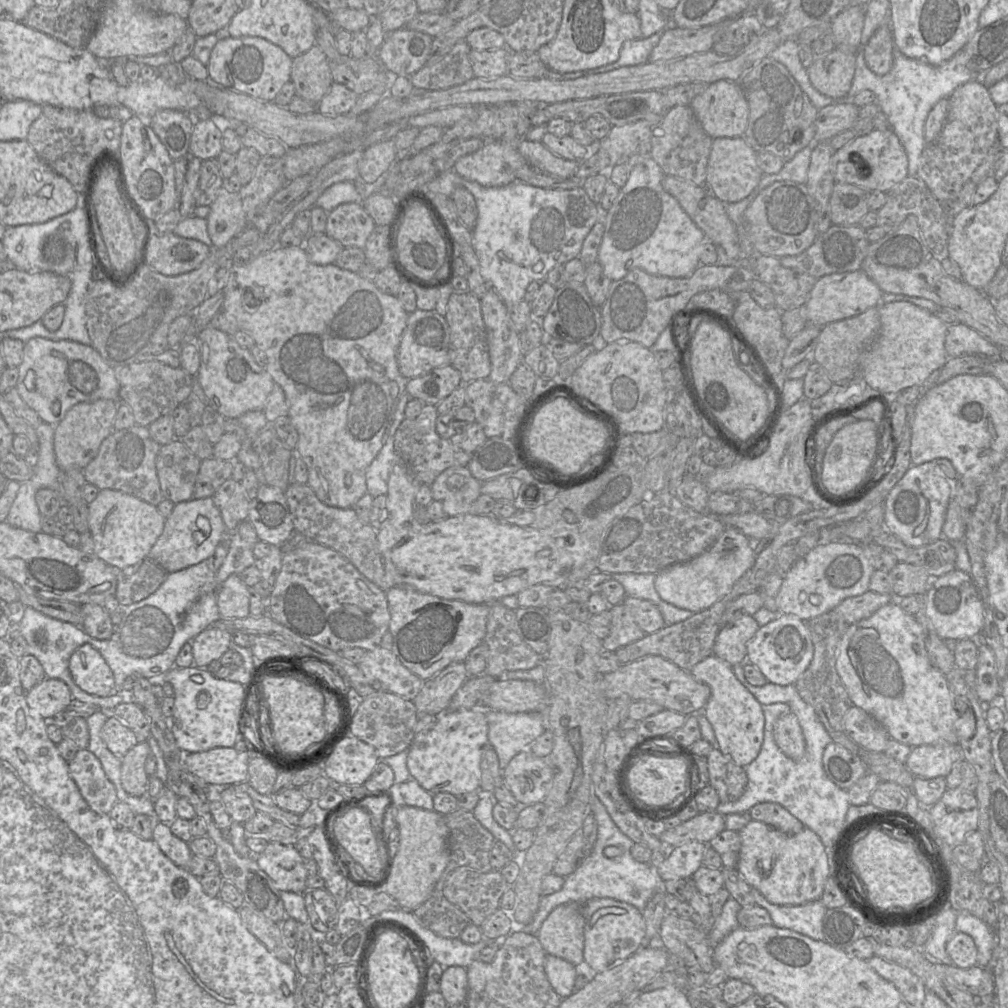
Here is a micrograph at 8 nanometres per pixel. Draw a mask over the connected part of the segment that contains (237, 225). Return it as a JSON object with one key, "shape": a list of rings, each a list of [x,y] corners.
{"shape":[[[222,187],[209,207],[207,231],[214,247],[224,246],[247,227],[239,193],[229,192]]]}

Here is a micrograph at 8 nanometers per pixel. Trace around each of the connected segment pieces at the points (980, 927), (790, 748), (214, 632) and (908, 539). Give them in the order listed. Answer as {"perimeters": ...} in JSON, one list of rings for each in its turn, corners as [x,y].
{"perimeters":[[[[958,912],[956,932],[971,936],[978,951],[978,967],[988,967],[996,947],[996,932],[994,928],[968,912]]],[[[789,712],[776,721],[773,735],[777,746],[786,756],[793,760],[800,760],[804,756],[805,737],[794,713]]],[[[208,627],[190,642],[193,654],[193,666],[205,668],[214,660],[219,660],[229,649],[231,633]]],[[[934,461],[920,465],[912,464],[884,501],[884,526],[907,546],[922,547],[933,543],[942,538],[942,527],[951,495],[952,482],[940,473],[940,469]]]]}

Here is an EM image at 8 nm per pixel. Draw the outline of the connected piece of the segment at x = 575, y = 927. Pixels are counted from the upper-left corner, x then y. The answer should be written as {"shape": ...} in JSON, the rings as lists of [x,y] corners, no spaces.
{"shape":[[[568,902],[548,915],[537,936],[546,954],[577,966],[584,961],[584,928],[582,904]]]}

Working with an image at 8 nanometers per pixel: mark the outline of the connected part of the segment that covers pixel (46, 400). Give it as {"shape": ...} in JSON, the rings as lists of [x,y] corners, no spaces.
{"shape":[[[33,337],[24,344],[23,360],[18,366],[19,377],[16,389],[24,402],[37,412],[42,422],[57,425],[63,420],[67,411],[80,402],[93,402],[108,399],[120,402],[120,384],[116,370],[101,357],[90,345],[71,340],[50,340]]]}

